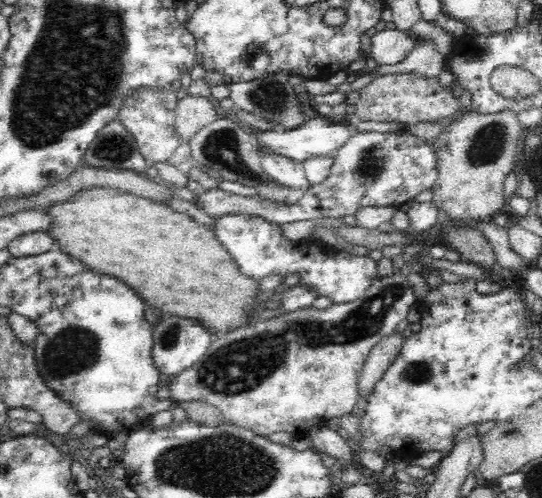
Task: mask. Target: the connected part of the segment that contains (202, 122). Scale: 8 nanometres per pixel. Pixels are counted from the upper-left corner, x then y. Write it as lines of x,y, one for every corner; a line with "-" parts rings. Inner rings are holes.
185,97
177,107
177,131
189,141
197,131
205,129
219,117
219,103
213,97

